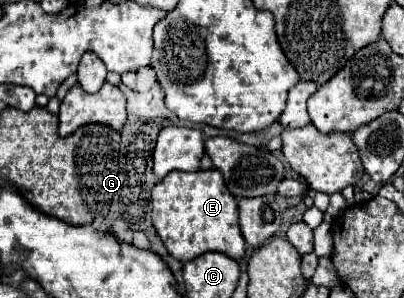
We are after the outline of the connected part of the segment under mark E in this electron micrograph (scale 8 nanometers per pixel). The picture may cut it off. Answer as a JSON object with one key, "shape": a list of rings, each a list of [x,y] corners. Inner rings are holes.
{"shape":[[[171,171],[151,191],[153,225],[169,251],[179,261],[191,261],[203,253],[217,251],[239,261],[245,257],[247,245],[239,229],[239,209],[235,197],[229,193],[221,171],[179,173]]]}

